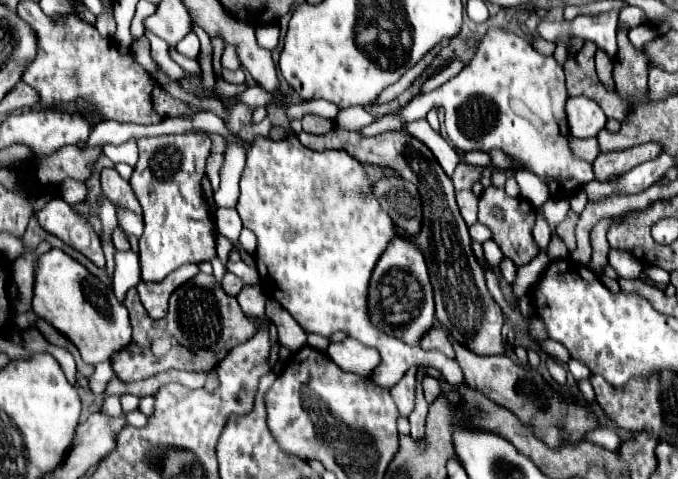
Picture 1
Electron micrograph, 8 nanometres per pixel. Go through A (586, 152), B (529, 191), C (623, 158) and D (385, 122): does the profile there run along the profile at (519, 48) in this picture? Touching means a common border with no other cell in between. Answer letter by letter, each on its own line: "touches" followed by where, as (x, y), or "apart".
A: touches (575, 155)
B: touches (539, 177)
C: touches (593, 170)
D: touches (401, 117)

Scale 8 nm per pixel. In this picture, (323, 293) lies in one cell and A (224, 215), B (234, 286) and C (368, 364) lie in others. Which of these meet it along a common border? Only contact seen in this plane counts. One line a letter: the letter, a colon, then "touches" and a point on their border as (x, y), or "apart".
A: touches (239, 217)
B: apart
C: touches (370, 346)

